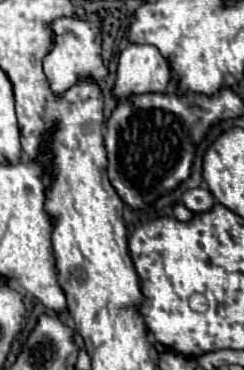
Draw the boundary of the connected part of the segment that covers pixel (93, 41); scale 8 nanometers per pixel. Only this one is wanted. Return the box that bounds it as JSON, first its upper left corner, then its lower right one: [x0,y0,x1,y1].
[44,16,108,94]

